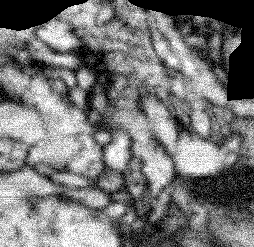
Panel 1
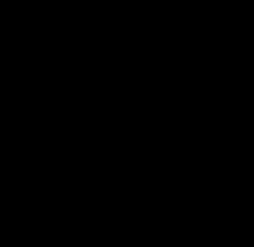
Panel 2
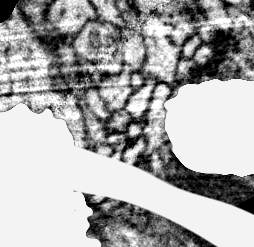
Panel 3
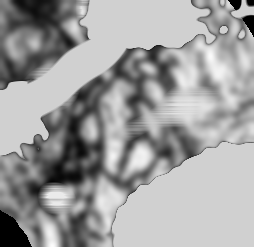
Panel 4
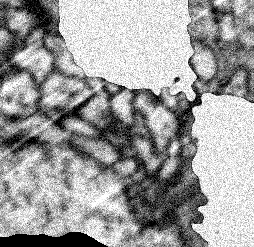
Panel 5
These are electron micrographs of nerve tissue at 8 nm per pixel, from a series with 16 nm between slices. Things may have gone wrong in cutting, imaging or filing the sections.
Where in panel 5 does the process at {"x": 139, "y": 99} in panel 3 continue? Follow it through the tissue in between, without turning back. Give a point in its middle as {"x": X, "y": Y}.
{"x": 121, "y": 104}

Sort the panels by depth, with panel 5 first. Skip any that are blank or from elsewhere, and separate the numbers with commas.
5, 1, 4, 3

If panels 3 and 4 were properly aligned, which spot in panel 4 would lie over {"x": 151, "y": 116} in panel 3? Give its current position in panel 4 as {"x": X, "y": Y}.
{"x": 122, "y": 133}

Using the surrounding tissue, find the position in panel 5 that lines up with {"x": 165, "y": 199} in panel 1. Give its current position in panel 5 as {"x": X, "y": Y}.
{"x": 175, "y": 151}

